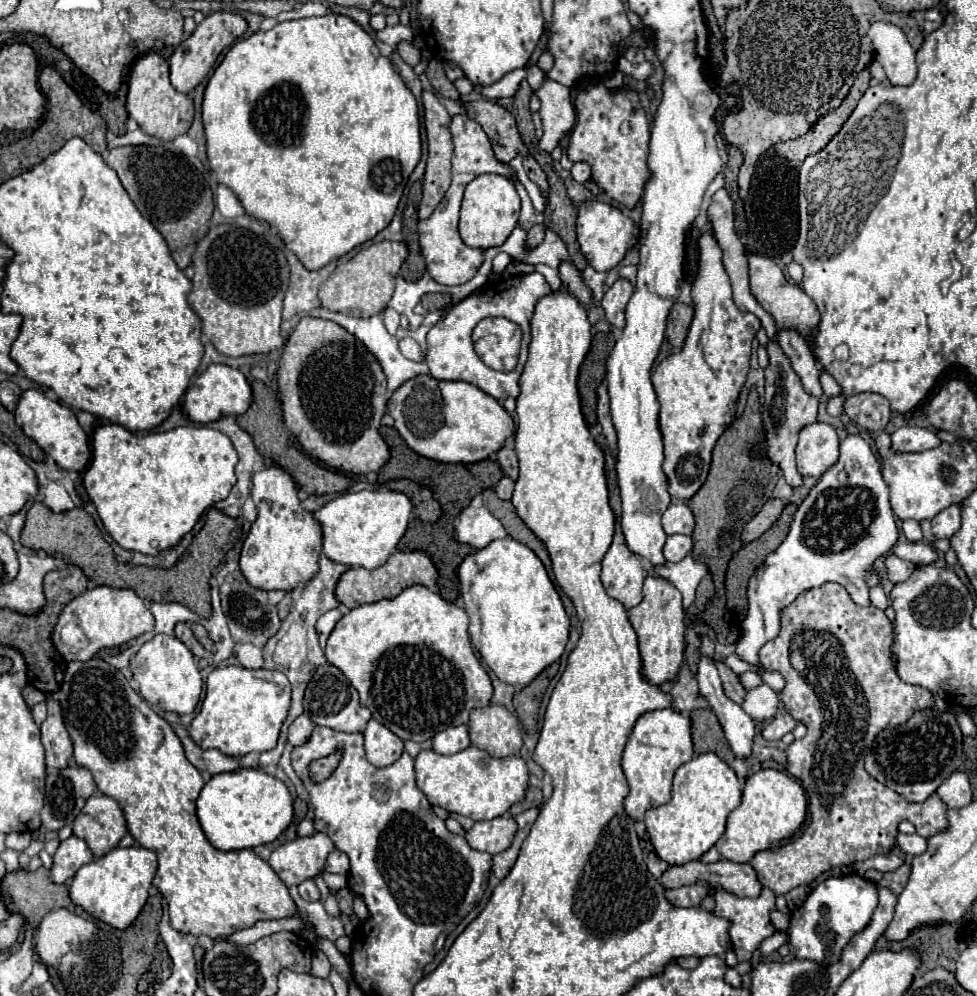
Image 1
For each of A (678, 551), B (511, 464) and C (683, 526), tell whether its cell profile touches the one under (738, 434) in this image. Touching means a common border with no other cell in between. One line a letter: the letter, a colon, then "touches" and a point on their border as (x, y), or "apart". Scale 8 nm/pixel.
A: touches (692, 545)
B: apart
C: touches (693, 515)

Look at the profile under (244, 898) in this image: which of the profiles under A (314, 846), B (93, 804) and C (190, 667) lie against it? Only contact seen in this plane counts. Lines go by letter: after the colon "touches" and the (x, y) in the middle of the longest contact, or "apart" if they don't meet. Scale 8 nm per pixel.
A: touches (277, 874)
B: touches (119, 805)
C: touches (149, 704)

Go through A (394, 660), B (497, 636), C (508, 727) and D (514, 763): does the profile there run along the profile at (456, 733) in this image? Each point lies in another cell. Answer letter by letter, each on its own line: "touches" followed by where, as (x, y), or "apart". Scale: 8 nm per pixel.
A: touches (445, 728)
B: apart
C: touches (468, 734)
D: touches (449, 754)

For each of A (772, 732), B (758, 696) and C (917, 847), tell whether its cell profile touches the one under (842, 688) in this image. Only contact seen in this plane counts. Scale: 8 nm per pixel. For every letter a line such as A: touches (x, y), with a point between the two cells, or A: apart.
A: touches (789, 715)
B: touches (779, 702)
C: touches (921, 835)

